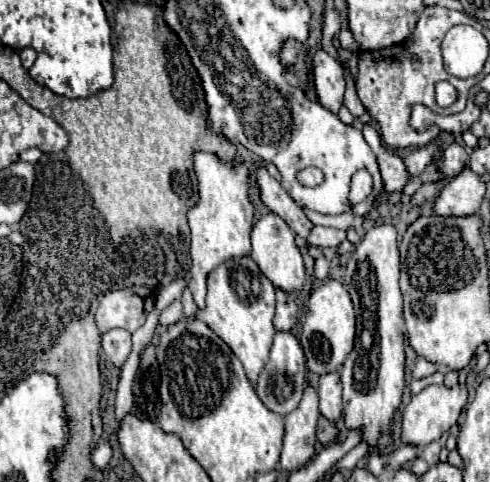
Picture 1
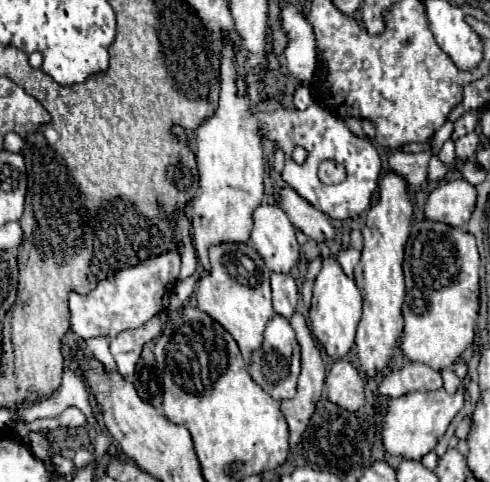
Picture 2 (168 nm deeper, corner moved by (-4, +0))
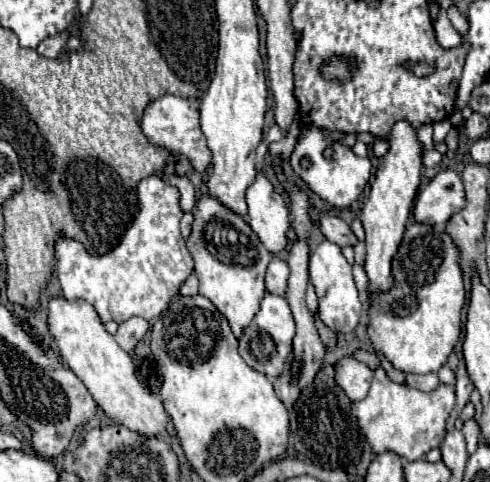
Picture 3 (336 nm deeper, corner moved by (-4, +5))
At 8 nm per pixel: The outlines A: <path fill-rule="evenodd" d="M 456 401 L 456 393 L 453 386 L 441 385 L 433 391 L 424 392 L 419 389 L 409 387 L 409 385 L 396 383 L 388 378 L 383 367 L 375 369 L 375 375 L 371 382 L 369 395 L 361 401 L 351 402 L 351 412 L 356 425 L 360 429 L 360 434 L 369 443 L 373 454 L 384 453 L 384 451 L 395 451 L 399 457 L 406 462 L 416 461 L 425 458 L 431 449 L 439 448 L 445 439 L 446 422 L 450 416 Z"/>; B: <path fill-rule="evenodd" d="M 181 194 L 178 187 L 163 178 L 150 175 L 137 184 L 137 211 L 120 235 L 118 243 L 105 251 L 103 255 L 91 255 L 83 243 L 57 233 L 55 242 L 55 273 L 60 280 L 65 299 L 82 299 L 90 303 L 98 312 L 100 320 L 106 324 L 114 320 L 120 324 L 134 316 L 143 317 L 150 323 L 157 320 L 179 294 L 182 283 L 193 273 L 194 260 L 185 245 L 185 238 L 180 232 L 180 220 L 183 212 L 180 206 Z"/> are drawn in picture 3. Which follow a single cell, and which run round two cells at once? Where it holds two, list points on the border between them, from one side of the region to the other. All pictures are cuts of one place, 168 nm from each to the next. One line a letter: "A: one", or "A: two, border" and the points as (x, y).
A: one
B: one

